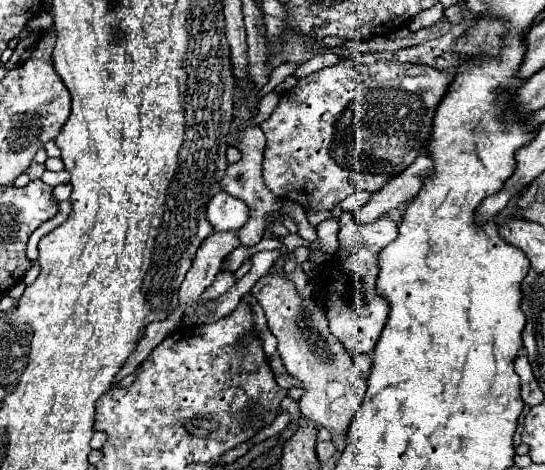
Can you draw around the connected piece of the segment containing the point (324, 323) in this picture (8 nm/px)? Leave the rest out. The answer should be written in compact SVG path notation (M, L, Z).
M268 272L252 288L252 296L264 308L268 328L278 338L278 354L288 374L302 382L306 390L300 398L302 416L328 428L332 434L346 434L356 408L366 392L366 378L354 366L346 348L328 330L328 318L320 304L302 300L284 272Z

